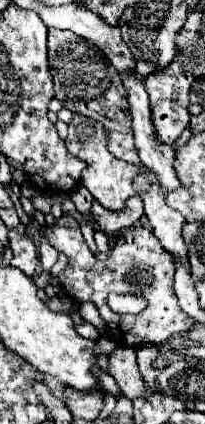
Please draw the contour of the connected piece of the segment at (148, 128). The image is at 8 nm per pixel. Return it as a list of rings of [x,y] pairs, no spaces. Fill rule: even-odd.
[[[123,72],[121,74],[123,78],[123,84],[127,88],[127,94],[129,94],[129,106],[131,106],[131,116],[133,116],[133,130],[135,130],[135,144],[139,148],[139,158],[141,158],[141,164],[145,170],[149,170],[151,174],[157,176],[159,184],[167,190],[177,190],[181,188],[181,182],[173,170],[173,162],[175,162],[175,150],[167,144],[159,144],[157,142],[157,136],[153,136],[153,120],[151,120],[151,108],[149,108],[149,96],[145,92],[145,86],[143,86],[143,80],[133,74],[133,72]]]

